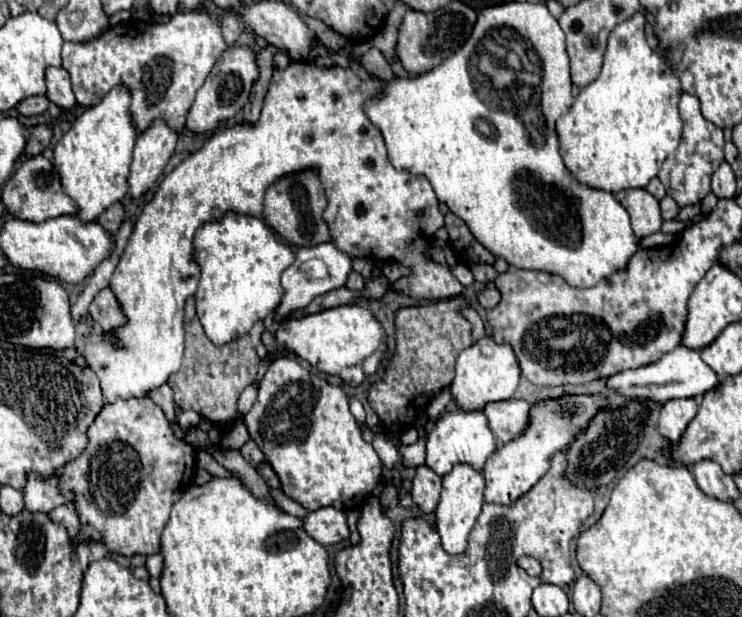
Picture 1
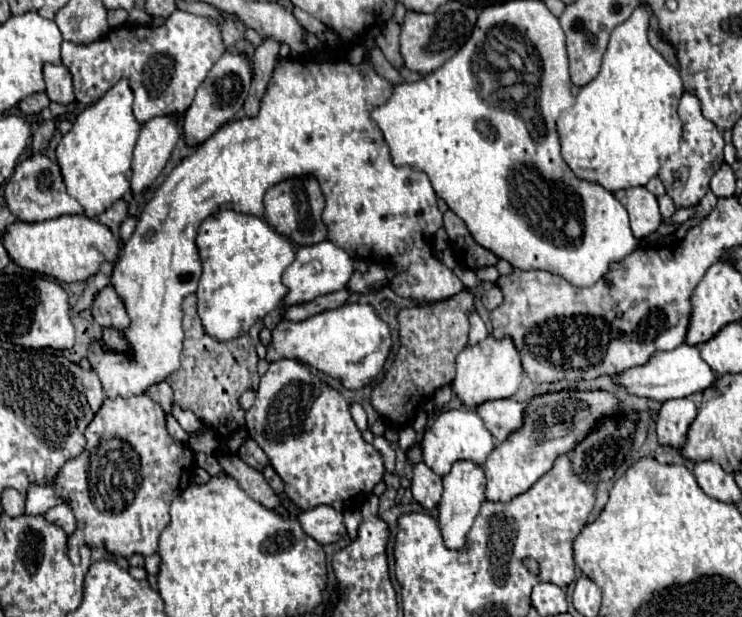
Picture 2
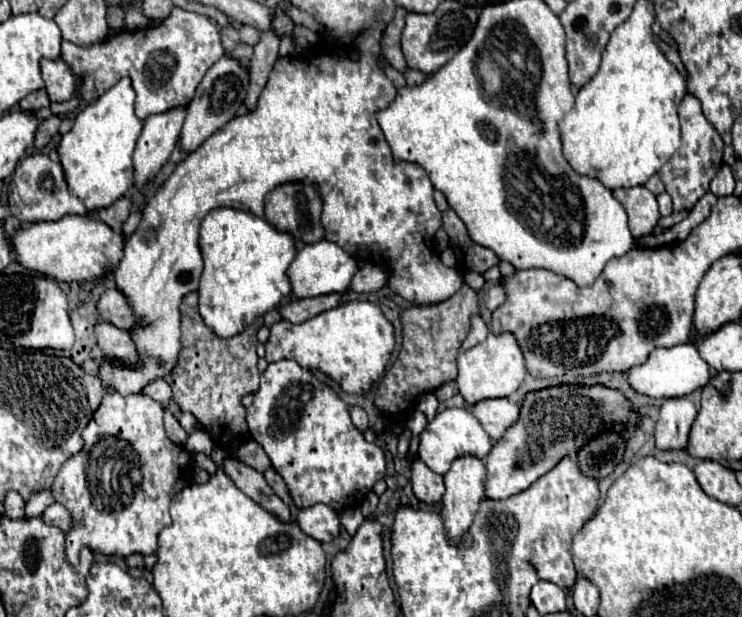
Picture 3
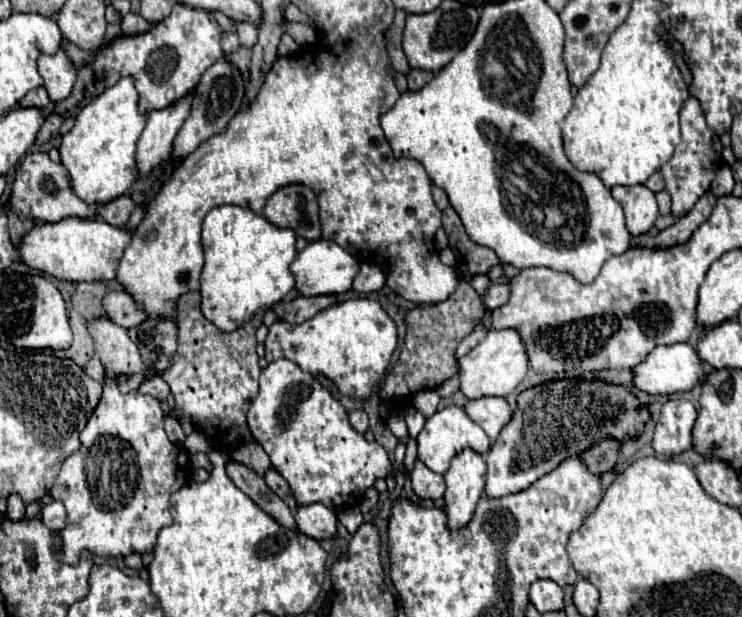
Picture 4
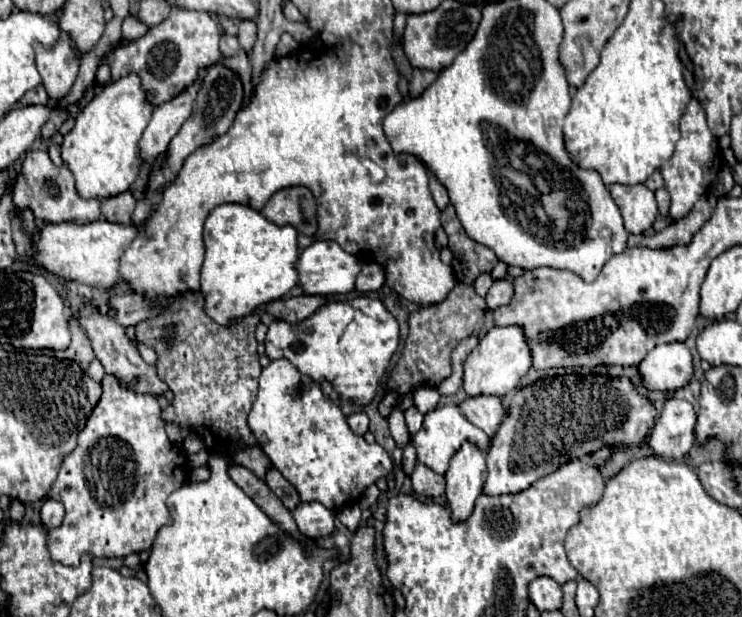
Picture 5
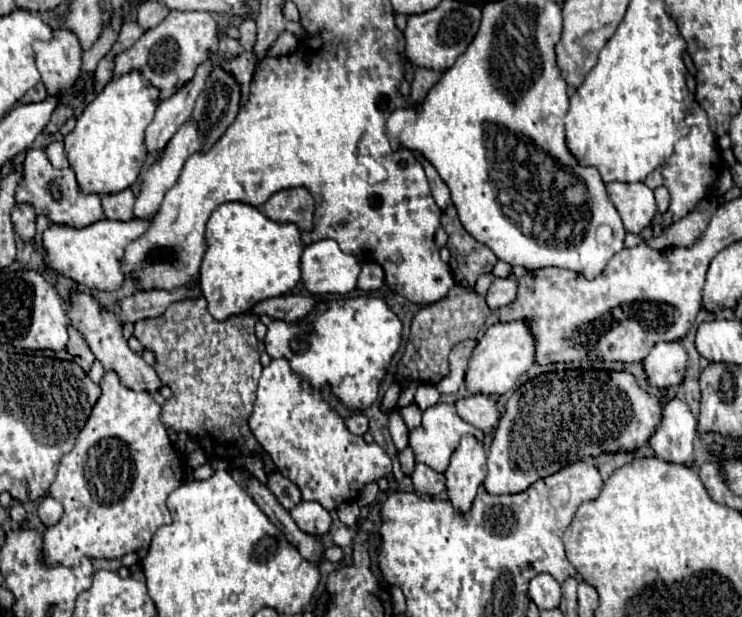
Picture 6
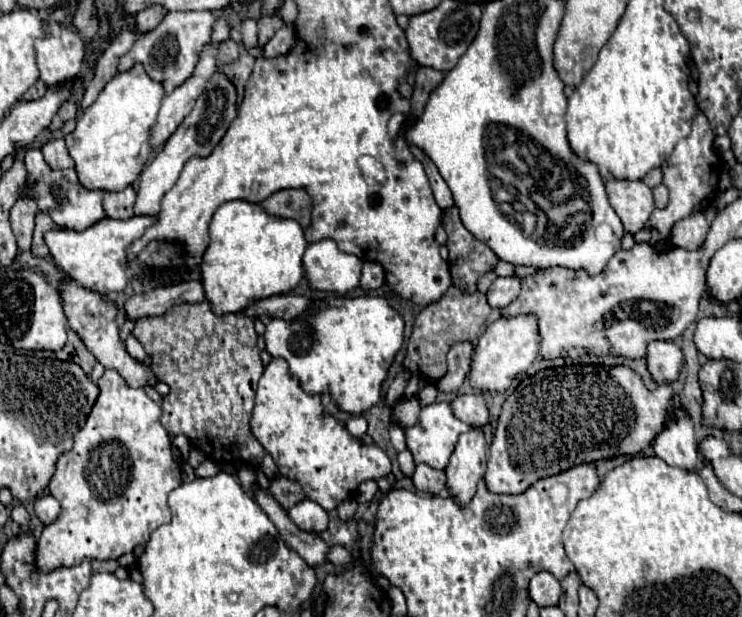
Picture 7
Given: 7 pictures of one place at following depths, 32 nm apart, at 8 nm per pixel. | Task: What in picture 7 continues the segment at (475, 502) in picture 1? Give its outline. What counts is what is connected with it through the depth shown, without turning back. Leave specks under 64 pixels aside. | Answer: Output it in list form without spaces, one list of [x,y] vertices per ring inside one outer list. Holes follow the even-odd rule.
[[[470,426],[468,432],[460,434],[444,472],[450,494],[460,504],[466,504],[476,494],[476,484],[486,472],[486,438],[482,426]]]

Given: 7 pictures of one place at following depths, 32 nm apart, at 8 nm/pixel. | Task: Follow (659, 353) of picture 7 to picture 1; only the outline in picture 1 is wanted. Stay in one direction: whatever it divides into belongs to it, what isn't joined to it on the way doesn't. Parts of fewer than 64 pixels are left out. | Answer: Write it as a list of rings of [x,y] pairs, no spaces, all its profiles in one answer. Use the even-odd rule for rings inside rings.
[[[678,346],[672,352],[662,354],[656,362],[650,362],[646,366],[626,370],[626,372],[620,372],[620,374],[608,378],[610,388],[614,388],[630,398],[650,398],[660,404],[674,400],[674,398],[690,398],[696,394],[704,394],[706,390],[716,388],[718,382],[720,380],[714,374],[714,370],[700,358],[700,352],[686,348],[686,346]]]

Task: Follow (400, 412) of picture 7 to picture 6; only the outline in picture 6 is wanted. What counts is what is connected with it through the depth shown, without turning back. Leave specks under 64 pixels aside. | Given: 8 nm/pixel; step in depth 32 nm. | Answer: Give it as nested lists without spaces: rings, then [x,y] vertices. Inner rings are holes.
[[[412,402],[410,406],[404,406],[404,408],[398,408],[398,412],[400,412],[400,416],[402,416],[402,420],[404,420],[404,424],[408,426],[408,430],[412,430],[412,428],[416,428],[416,426],[420,426],[420,408],[418,408],[418,404],[416,402]]]

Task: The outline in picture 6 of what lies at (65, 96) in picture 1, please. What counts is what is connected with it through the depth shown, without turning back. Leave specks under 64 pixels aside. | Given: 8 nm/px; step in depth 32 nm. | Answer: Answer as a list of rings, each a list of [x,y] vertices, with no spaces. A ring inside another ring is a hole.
[[[54,28],[54,38],[48,42],[36,40],[36,66],[48,92],[64,94],[80,76],[82,46],[72,30]]]

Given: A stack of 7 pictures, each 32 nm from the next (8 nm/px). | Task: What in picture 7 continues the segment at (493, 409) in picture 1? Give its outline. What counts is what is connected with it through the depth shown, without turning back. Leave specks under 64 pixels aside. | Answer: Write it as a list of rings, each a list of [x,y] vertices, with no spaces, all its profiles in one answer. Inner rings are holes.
[[[458,394],[454,396],[450,406],[454,416],[466,424],[488,424],[492,420],[490,412],[486,410],[484,398],[478,394]]]

